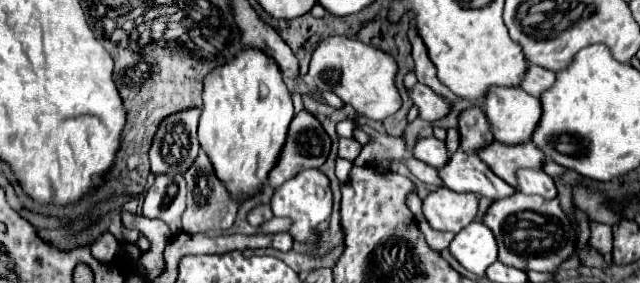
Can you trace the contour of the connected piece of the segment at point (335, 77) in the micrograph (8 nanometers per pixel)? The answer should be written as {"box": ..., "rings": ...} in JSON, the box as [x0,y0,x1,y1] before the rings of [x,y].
{"box":[309,36,401,120],"rings":[[[347,36],[325,38],[313,52],[309,64],[309,80],[319,90],[335,92],[345,104],[351,104],[357,114],[371,120],[385,120],[401,108],[401,96],[395,86],[397,72],[397,60],[389,52]]]}

